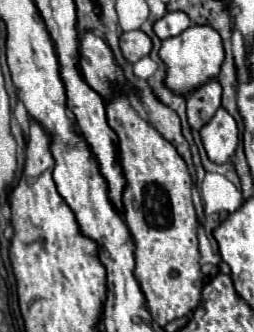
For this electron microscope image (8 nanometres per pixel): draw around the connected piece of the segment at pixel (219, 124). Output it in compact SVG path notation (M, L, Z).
M219 107L213 119L201 129L201 141L205 145L205 151L215 163L225 163L231 159L237 147L237 137L237 123L223 107Z

